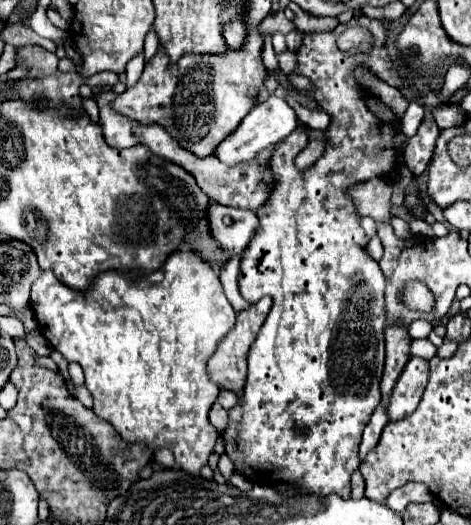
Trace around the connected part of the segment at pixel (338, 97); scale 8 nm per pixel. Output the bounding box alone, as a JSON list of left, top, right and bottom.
[221,16,401,498]

